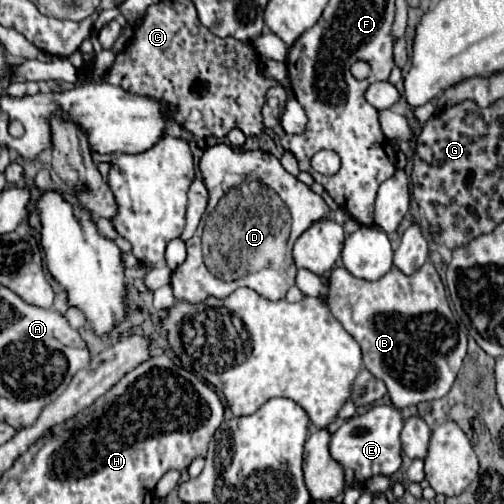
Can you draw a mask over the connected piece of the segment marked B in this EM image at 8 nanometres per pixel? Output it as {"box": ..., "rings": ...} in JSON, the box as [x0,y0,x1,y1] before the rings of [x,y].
{"box":[327,262,467,408],"rings":[[[431,262],[411,276],[393,266],[375,282],[355,278],[343,266],[333,268],[327,304],[361,346],[365,368],[385,382],[395,408],[437,400],[451,390],[467,354],[467,336],[465,330],[459,330],[443,282]]]}

